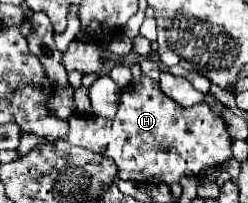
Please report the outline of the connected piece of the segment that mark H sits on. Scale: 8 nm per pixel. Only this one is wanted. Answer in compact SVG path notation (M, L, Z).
M142 76L140 84L130 84L128 88L124 88L124 100L118 106L118 114L114 120L98 116L84 118L74 114L68 122L70 122L70 134L66 140L74 146L82 146L96 154L112 158L118 164L118 178L122 180L132 180L142 184L158 184L158 182L172 184L180 182L180 178L184 176L198 176L204 168L220 166L232 158L232 140L228 136L226 124L220 114L214 114L214 110L206 102L200 102L192 108L182 108L168 96L162 96L158 84L154 84L146 76Z

